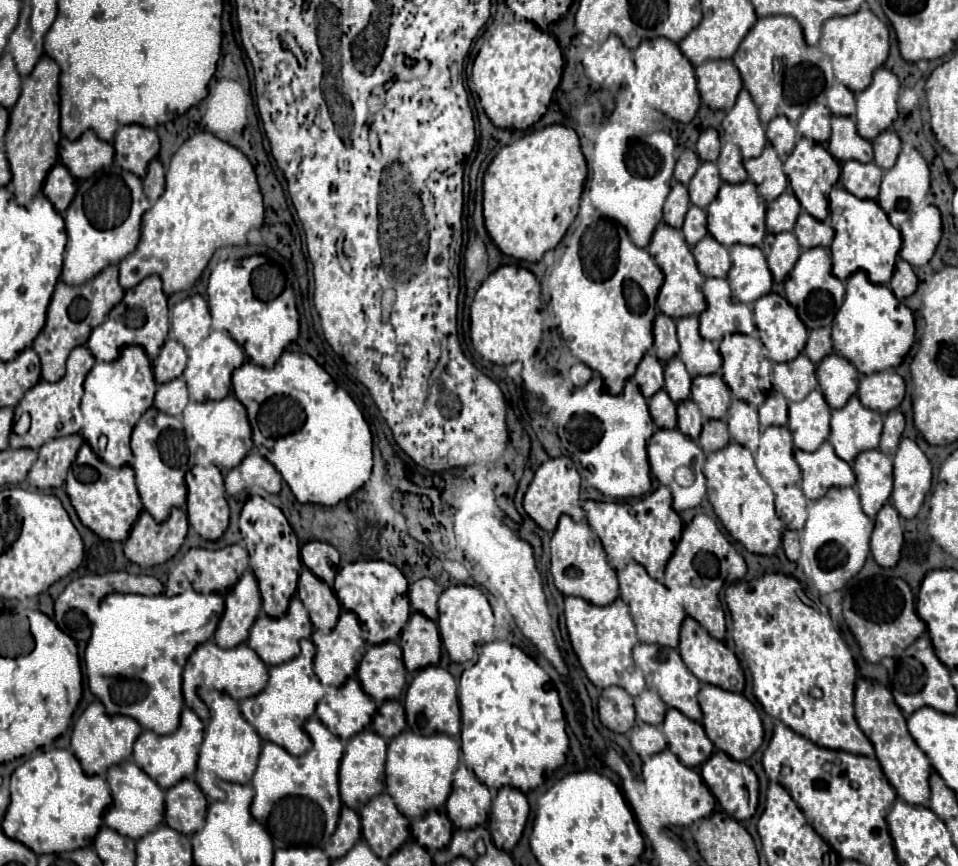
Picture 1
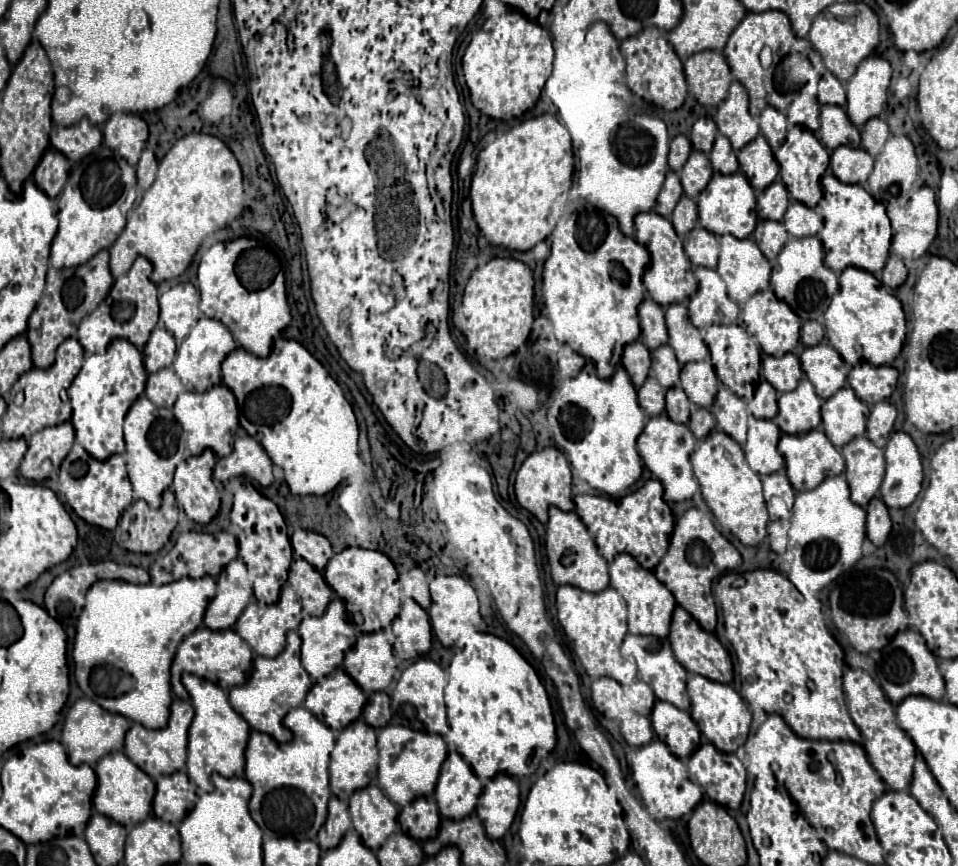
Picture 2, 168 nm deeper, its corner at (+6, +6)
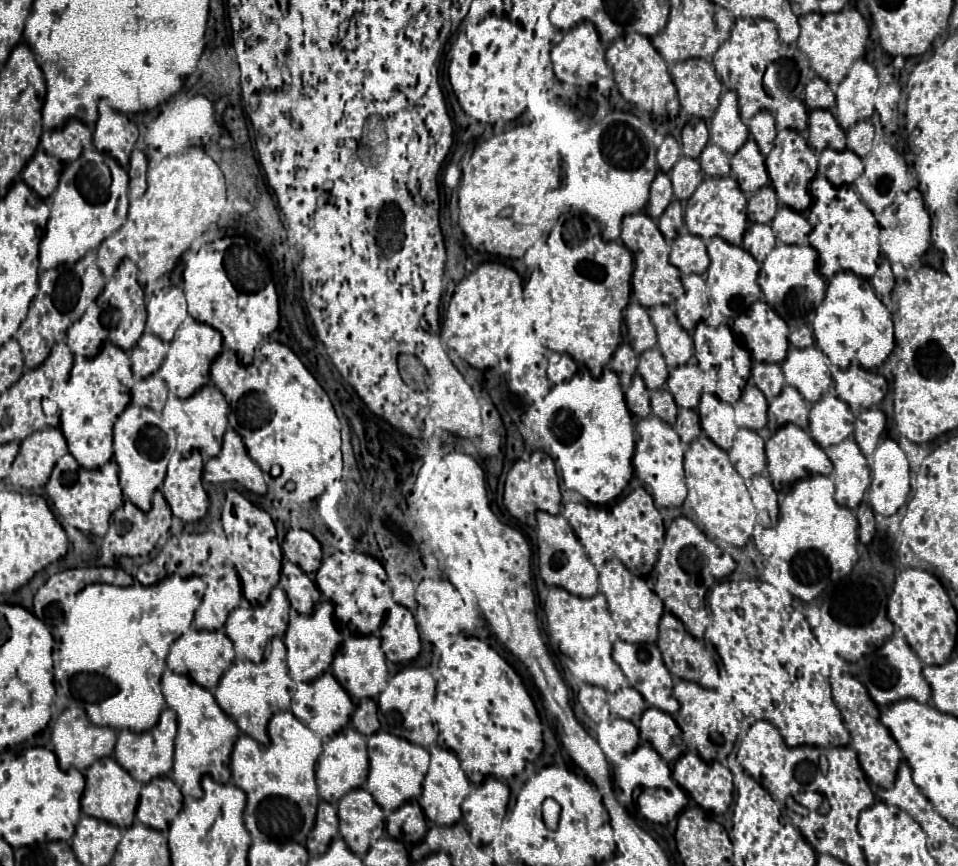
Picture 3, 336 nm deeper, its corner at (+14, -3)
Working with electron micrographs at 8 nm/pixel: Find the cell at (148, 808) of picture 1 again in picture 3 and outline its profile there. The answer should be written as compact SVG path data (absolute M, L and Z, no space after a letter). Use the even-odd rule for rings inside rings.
M106 757L86 769L86 789L82 793L80 805L86 815L96 819L106 819L108 823L114 823L116 827L126 829L134 821L138 791L140 791L140 783L132 779L126 771L122 771L122 767L118 767L118 763L112 757Z

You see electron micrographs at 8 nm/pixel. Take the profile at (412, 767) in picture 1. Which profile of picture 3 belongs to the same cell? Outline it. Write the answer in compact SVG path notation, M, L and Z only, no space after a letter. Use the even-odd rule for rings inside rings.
M378 731L368 737L368 757L370 757L370 773L364 789L374 795L374 801L382 809L396 809L412 797L422 793L422 779L426 777L426 767L430 763L430 755L424 747L410 743L402 737Z

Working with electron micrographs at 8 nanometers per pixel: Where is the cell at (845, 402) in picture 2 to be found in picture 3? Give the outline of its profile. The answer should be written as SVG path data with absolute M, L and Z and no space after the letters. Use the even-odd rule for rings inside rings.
M834 393L822 395L822 399L812 405L808 423L812 439L822 449L842 443L854 431L854 415L850 407L846 407L846 403L842 403Z

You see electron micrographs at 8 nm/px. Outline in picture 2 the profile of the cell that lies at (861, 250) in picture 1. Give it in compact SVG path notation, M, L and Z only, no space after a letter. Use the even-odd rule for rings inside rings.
M826 174L822 178L822 188L824 226L822 230L818 230L816 238L822 240L824 236L826 266L834 272L842 272L846 266L858 266L866 272L878 274L886 264L892 240L892 226L884 206L880 202L874 202L874 198L862 186L846 186L832 174Z

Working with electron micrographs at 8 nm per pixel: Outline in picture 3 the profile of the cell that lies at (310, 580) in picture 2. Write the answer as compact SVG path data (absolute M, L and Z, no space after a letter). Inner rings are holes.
M284 561L282 563L282 577L280 585L292 605L294 611L308 615L314 607L314 603L320 599L320 591L314 585L314 581L294 563Z

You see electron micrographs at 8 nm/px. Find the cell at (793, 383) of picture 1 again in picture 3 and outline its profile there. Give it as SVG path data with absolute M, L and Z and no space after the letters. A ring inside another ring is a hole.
M754 363L752 381L766 395L766 399L772 399L784 387L782 371L780 371L780 365L776 363Z

